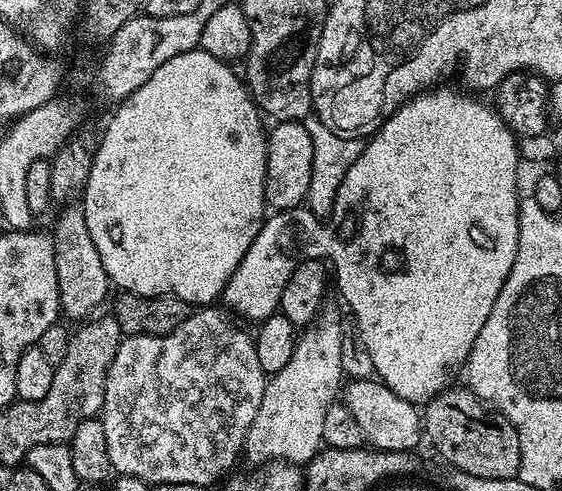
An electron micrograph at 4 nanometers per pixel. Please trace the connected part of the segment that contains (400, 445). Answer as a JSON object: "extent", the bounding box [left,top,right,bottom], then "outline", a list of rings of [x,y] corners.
{"extent":[344,377,424,451],"outline":[[[373,377],[350,380],[344,386],[344,404],[360,424],[363,439],[376,450],[413,451],[414,445],[424,438],[424,422],[415,403],[392,392],[381,380]]]}

